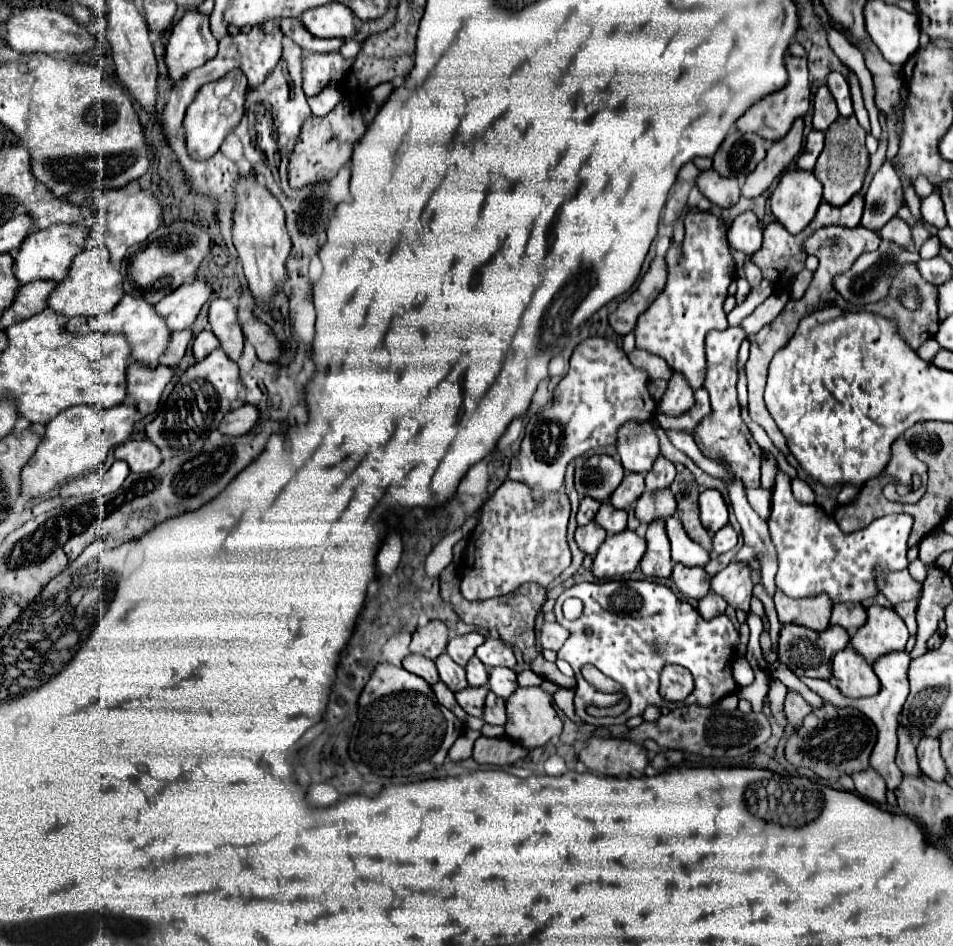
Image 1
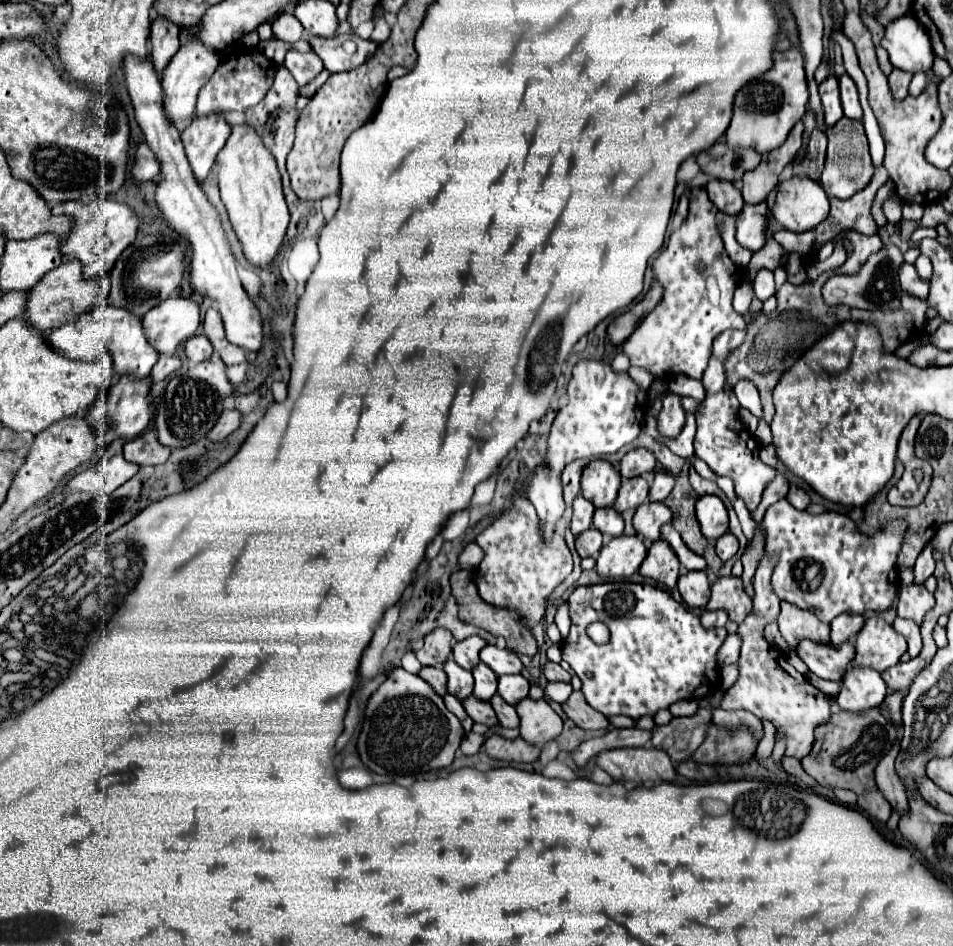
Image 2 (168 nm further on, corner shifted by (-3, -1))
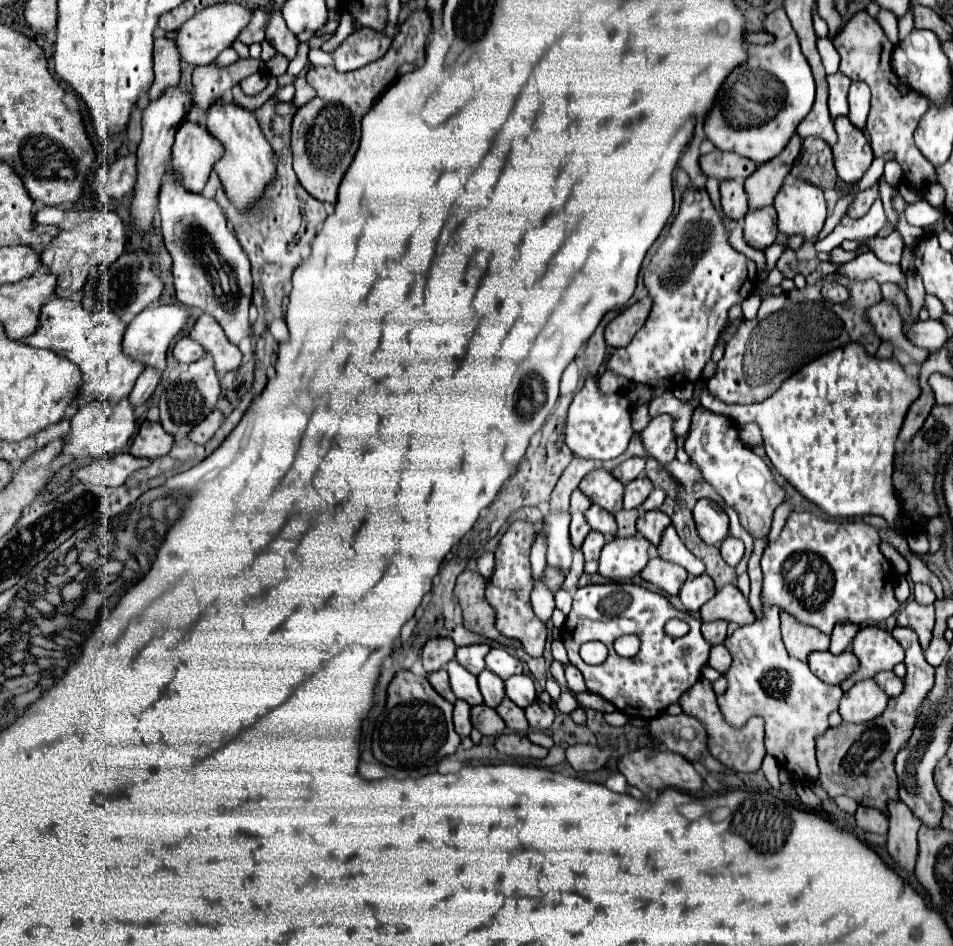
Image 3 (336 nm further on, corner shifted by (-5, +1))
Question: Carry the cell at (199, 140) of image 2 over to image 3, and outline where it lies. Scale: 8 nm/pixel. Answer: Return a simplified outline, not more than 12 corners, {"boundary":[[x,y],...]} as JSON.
{"boundary":[[185,120],[171,166],[201,192],[223,150],[205,126]]}

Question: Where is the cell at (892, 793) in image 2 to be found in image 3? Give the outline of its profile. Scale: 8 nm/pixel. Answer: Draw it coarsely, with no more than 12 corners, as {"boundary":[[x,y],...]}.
{"boundary":[[889,800],[891,858],[915,868],[921,820],[901,802]]}

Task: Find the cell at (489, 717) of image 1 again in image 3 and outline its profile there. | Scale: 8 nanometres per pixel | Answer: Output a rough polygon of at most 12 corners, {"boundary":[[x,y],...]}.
{"boundary":[[509,698],[495,710],[507,728],[527,732],[523,710]]}

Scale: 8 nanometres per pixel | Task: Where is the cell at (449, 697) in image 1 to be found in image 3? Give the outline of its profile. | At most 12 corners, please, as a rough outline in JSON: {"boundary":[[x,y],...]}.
{"boundary":[[465,700],[455,702],[455,732],[465,738],[471,732],[469,710]]}

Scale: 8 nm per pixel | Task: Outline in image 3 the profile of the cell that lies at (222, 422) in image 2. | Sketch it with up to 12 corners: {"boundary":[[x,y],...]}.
{"boundary":[[213,410],[189,438],[207,444],[225,420],[221,410]]}

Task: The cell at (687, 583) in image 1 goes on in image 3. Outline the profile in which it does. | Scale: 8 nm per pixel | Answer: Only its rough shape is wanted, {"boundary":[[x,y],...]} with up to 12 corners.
{"boundary":[[705,574],[689,578],[679,598],[695,612],[715,596],[713,580]]}

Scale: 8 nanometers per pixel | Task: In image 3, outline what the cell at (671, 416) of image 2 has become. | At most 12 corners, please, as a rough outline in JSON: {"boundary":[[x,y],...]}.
{"boundary":[[657,416],[641,432],[643,446],[661,464],[675,458],[671,416]]}

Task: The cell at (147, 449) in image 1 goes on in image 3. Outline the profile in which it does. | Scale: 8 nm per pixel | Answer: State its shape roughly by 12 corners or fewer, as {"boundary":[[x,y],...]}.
{"boundary":[[143,422],[131,454],[159,458],[169,454],[173,436],[159,422]]}

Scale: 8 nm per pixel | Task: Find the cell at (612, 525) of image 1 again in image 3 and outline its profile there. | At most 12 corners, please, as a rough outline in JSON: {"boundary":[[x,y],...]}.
{"boundary":[[589,508],[589,526],[605,536],[617,534],[613,514]]}

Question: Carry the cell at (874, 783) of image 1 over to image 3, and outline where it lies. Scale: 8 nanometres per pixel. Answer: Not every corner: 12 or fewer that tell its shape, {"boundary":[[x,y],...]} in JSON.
{"boundary":[[859,806],[857,826],[875,834],[887,832],[887,816],[877,808]]}

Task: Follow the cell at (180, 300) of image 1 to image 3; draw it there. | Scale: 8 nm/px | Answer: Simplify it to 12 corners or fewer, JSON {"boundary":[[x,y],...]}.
{"boundary":[[151,304],[133,318],[123,352],[163,372],[185,328],[181,304]]}

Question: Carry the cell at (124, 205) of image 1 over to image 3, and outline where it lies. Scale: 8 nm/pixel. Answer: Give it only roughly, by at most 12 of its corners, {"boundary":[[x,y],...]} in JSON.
{"boundary":[[37,210],[59,236],[41,252],[49,272],[83,288],[91,268],[125,250],[111,210]]}

